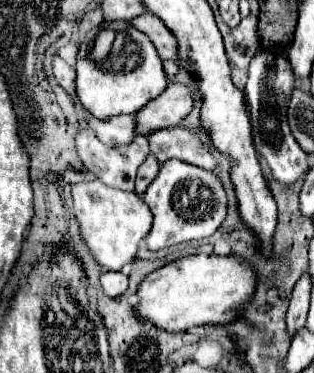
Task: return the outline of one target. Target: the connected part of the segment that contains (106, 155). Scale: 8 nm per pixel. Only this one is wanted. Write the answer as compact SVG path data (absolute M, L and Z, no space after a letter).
M83 129L77 135L77 153L79 153L81 161L85 163L85 167L89 171L93 171L105 185L117 187L117 189L123 189L123 191L133 191L135 189L137 169L147 159L147 155L149 155L149 143L147 143L147 137L139 135L131 145L125 145L125 147L107 147L107 145L103 145L97 139L97 135L91 129Z

